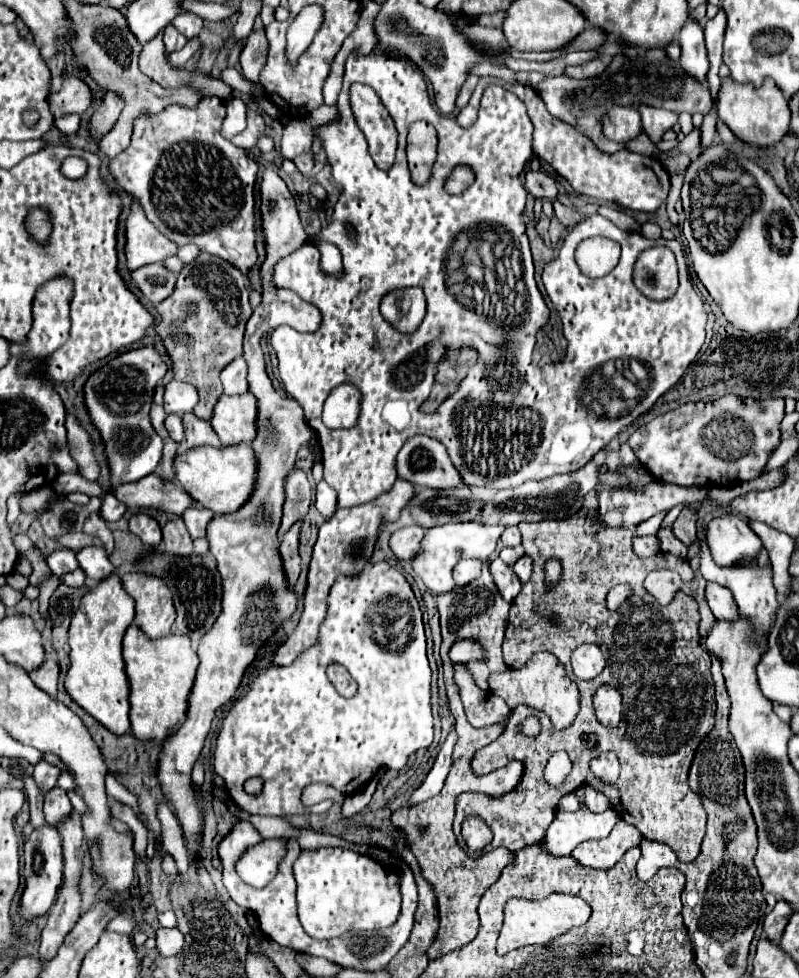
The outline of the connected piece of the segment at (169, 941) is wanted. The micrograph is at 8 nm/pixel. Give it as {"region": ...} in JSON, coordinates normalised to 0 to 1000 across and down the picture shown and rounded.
{"region":[[[196,950],[196,970],[202,976],[222,976],[229,972],[232,958],[224,950]]]}

